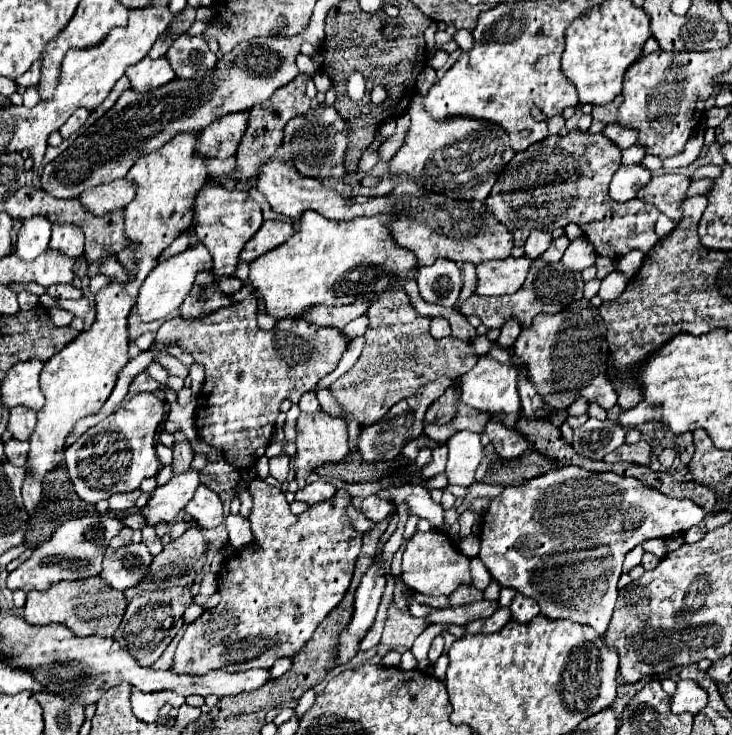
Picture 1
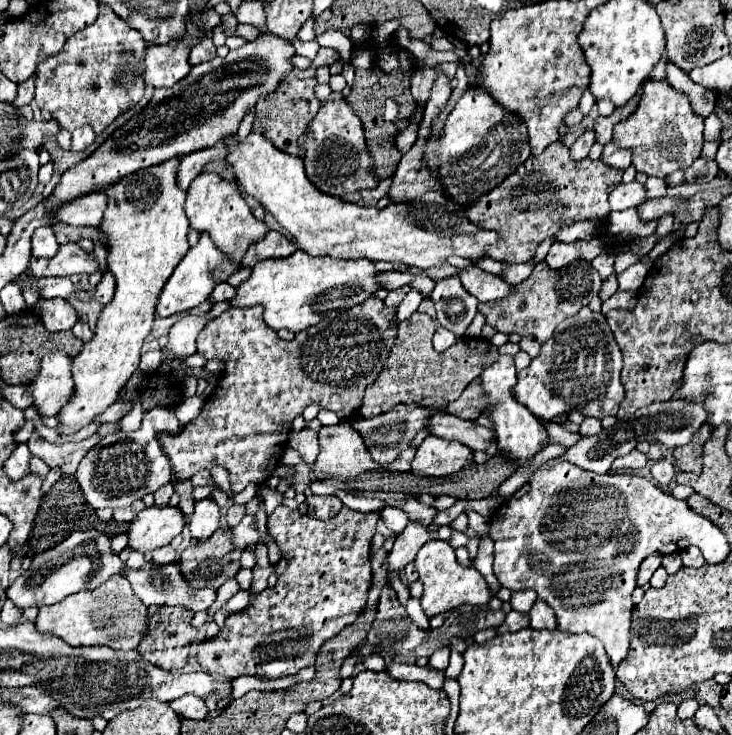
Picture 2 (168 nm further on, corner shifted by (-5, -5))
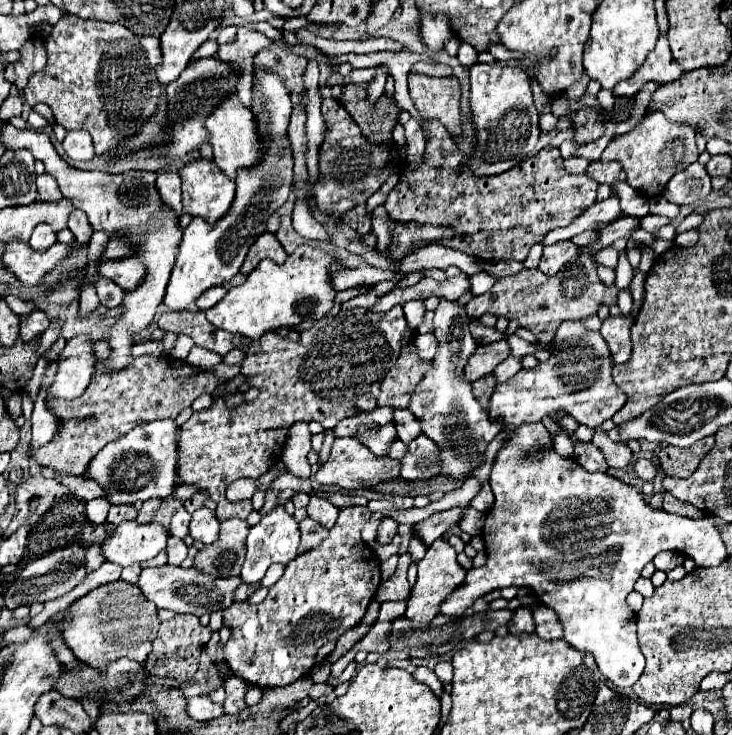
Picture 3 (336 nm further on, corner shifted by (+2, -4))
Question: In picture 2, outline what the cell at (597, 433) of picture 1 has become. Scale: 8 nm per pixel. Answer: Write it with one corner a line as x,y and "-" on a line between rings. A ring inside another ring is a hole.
679,400
655,402
633,412
631,416
625,416
623,420
617,420
613,426
603,428
599,434
581,436
577,444
567,448
565,454
559,456
559,460
569,460
585,470
605,474
611,470
613,460
617,460
619,456
627,456
639,442
659,442
669,448
685,446
687,442
691,442
691,436
699,430
699,426
703,426
703,420
707,420
707,412
703,412
699,404
687,404

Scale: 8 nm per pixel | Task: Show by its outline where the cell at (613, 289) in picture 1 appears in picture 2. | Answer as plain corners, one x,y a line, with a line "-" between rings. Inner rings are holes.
637,262
633,266
629,266
625,272
617,274
619,280
619,288
625,292
637,292
643,286
643,280
647,276
647,264
645,262

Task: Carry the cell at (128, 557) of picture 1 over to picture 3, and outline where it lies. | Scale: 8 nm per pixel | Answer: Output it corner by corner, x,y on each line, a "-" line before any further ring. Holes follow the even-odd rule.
150,567
142,569
138,587
144,591
146,599
156,603
160,609
172,609
174,613
190,613
202,617
220,609
228,609
234,603
234,591
240,585
240,577
214,577
204,575
196,567

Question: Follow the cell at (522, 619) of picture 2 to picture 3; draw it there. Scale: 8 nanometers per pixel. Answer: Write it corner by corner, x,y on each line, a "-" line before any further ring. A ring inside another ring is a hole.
526,607
516,609
516,611
514,611
514,619
508,623
508,629
510,629
510,633
514,633
514,635
524,633
524,631
526,631
526,633
532,633
534,627
536,627
536,623
534,623
534,619
532,619
532,611
526,609

